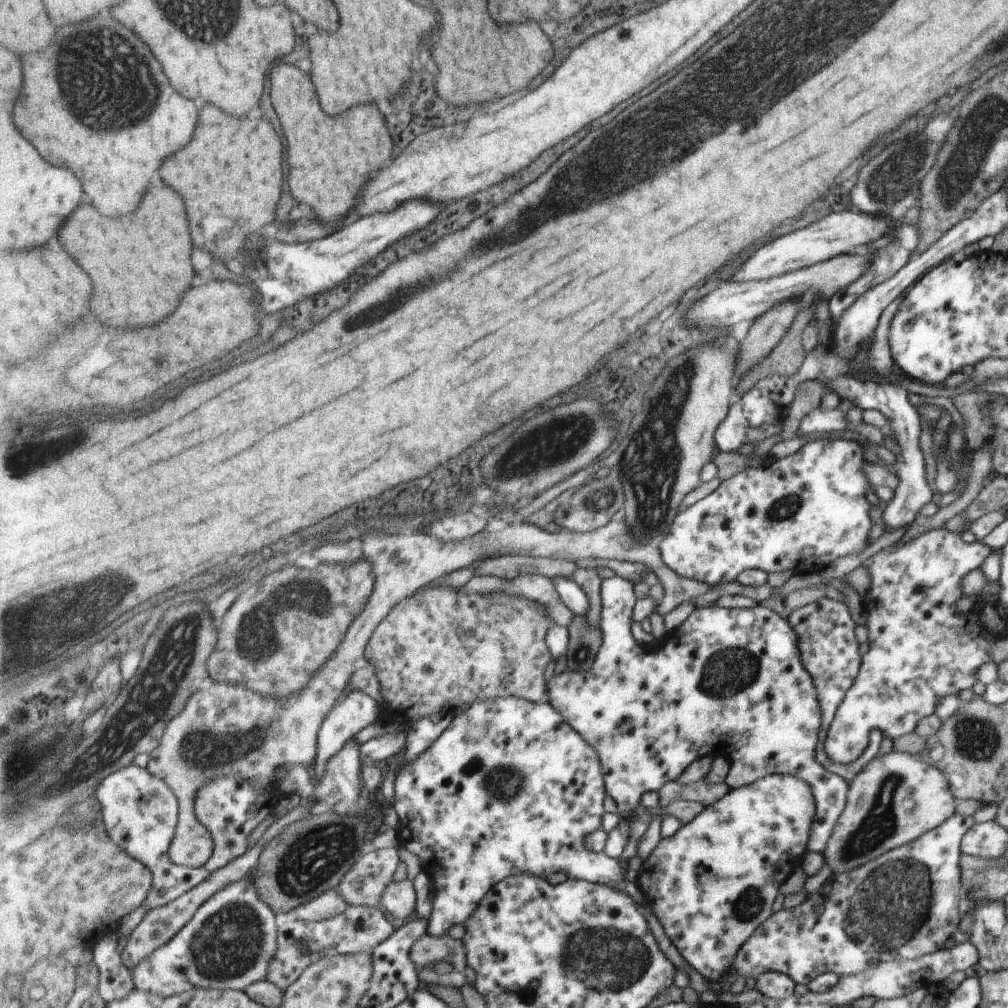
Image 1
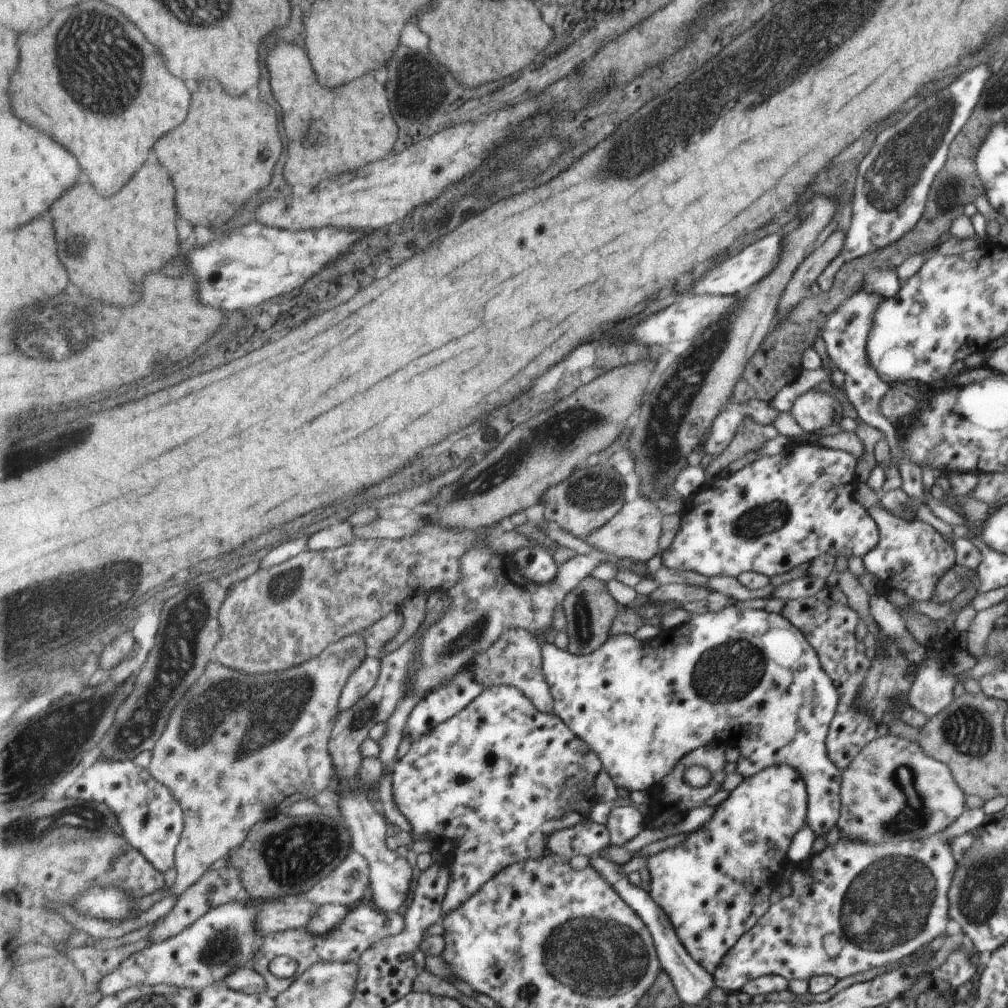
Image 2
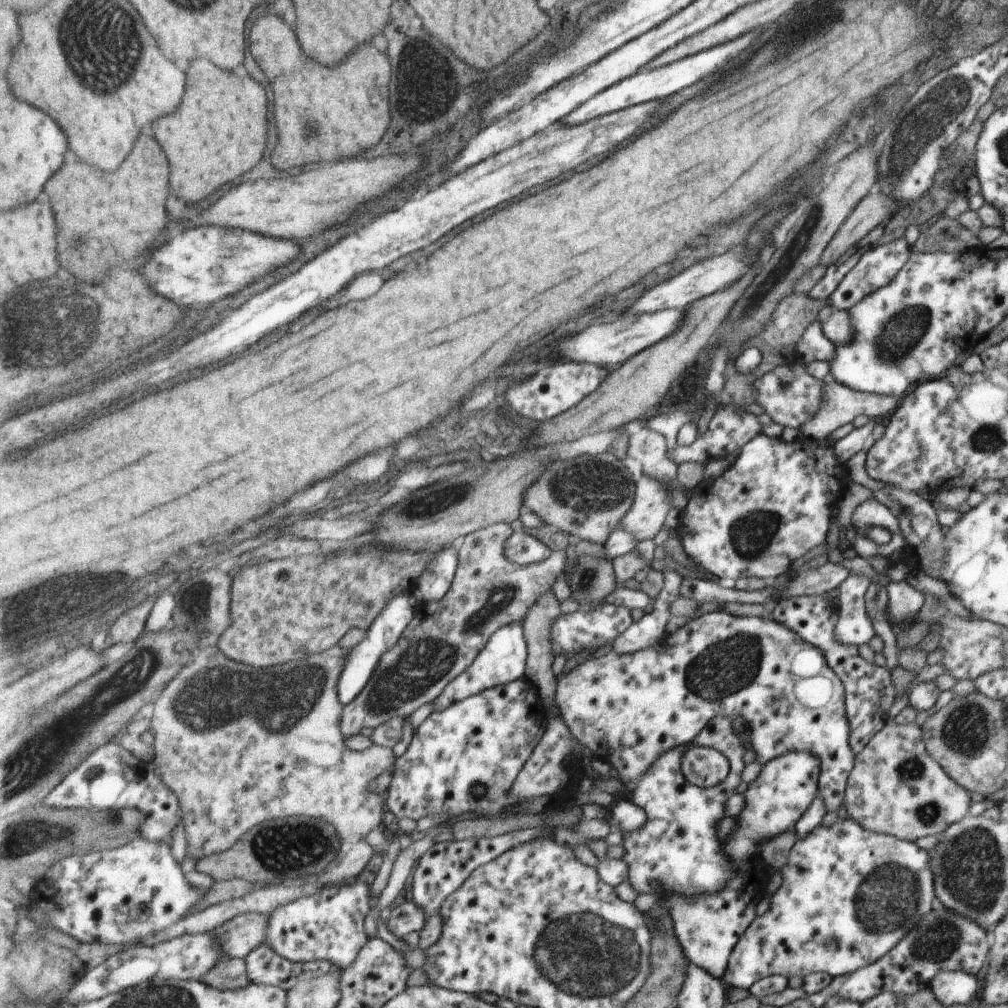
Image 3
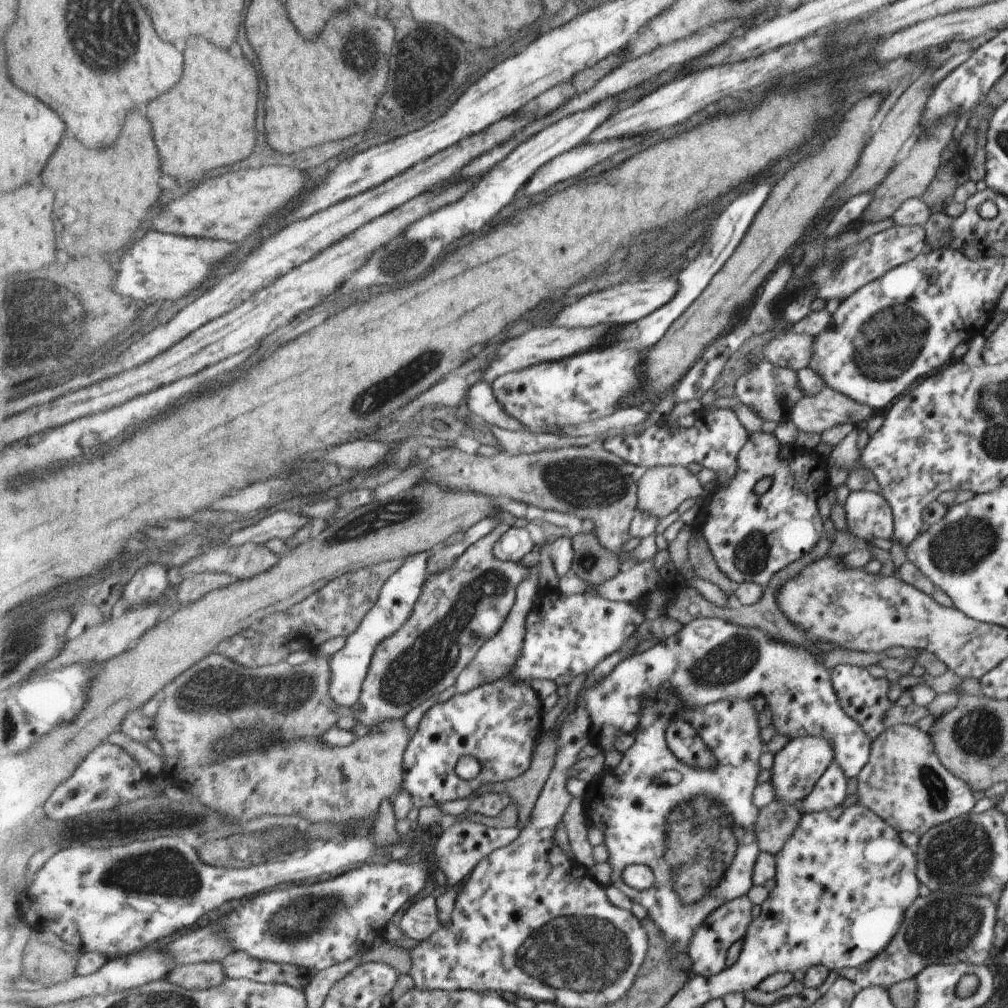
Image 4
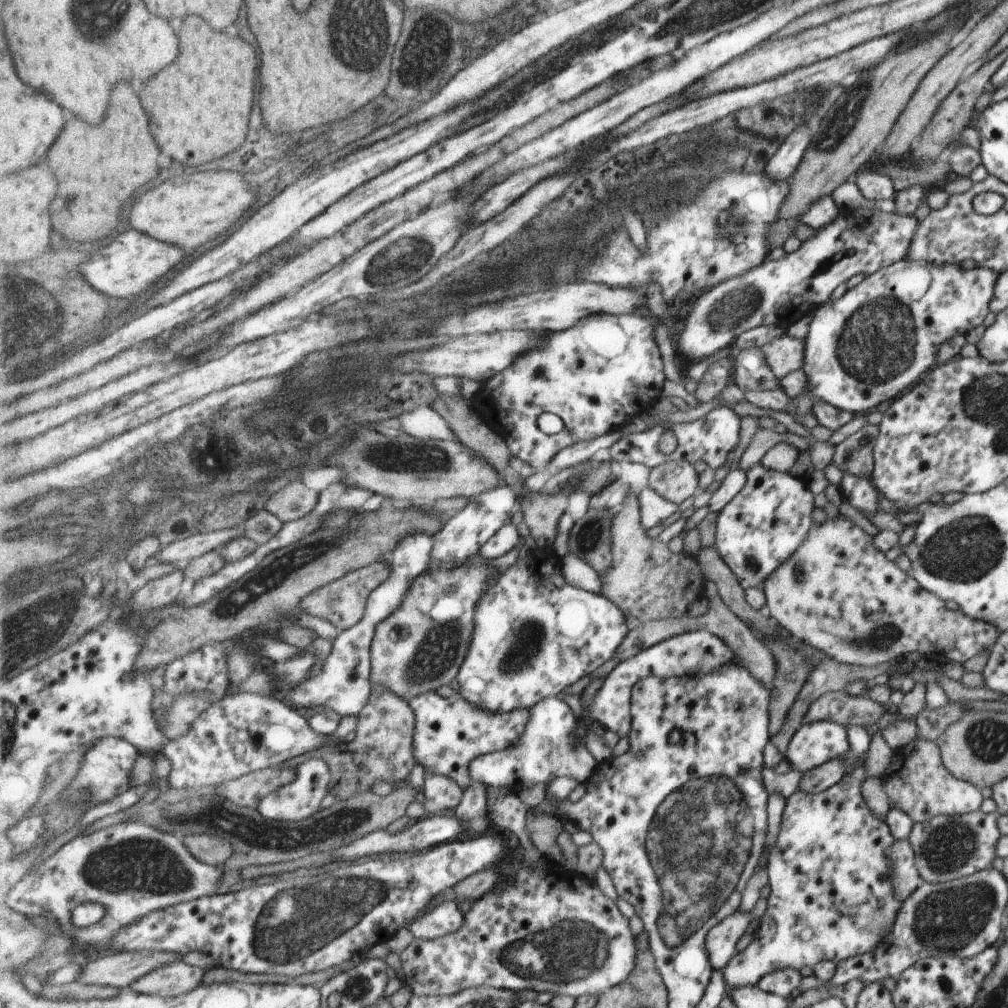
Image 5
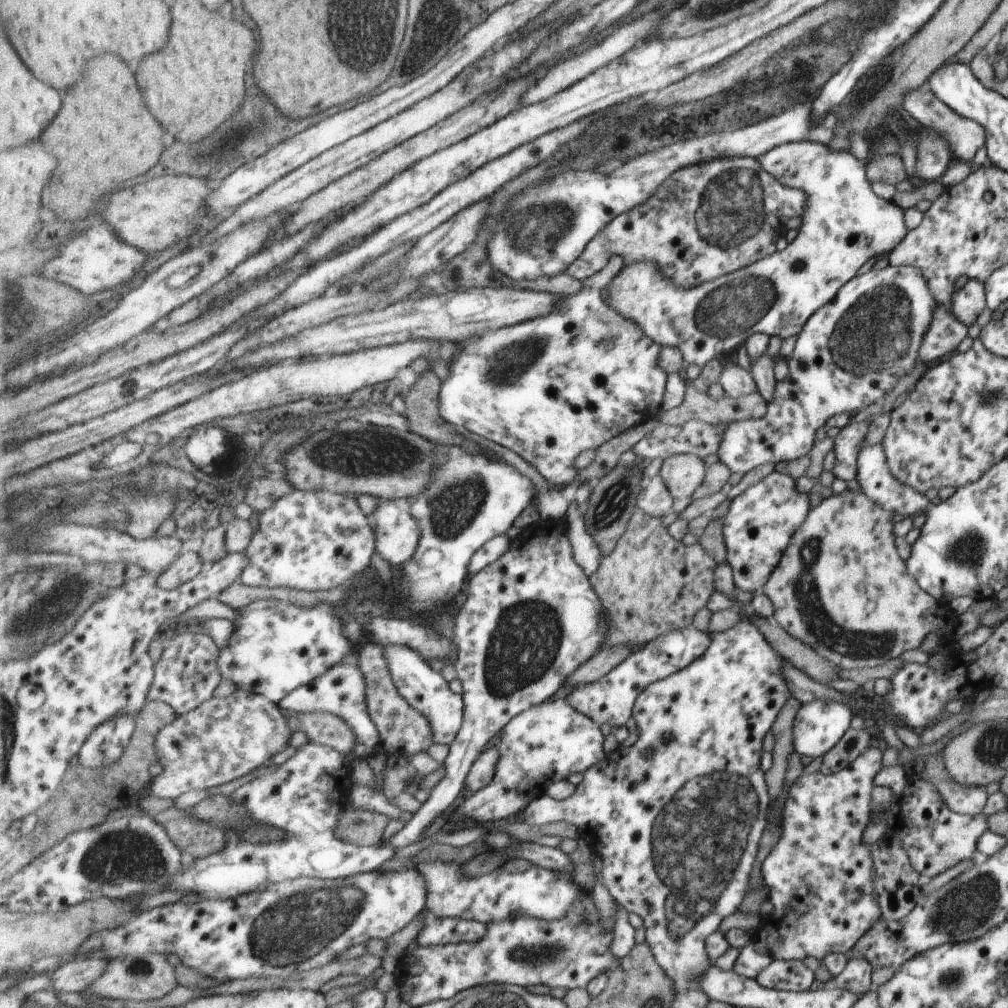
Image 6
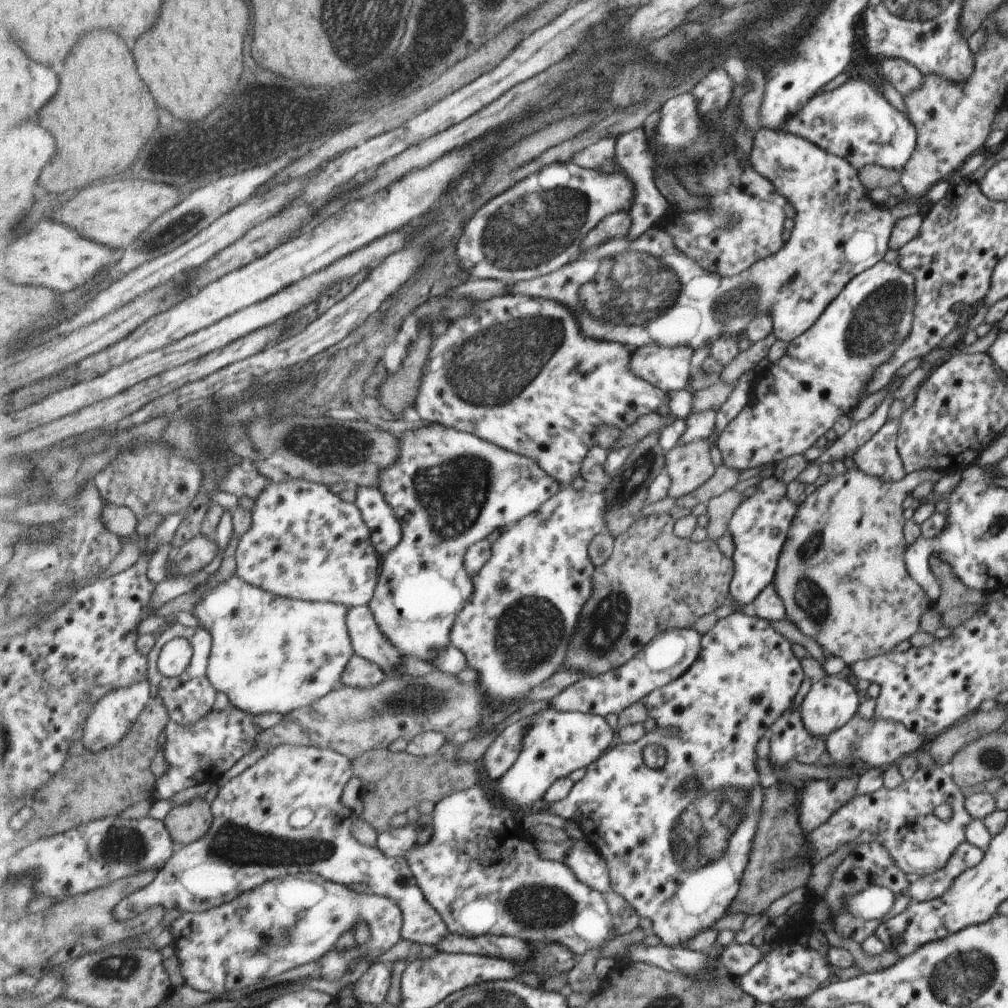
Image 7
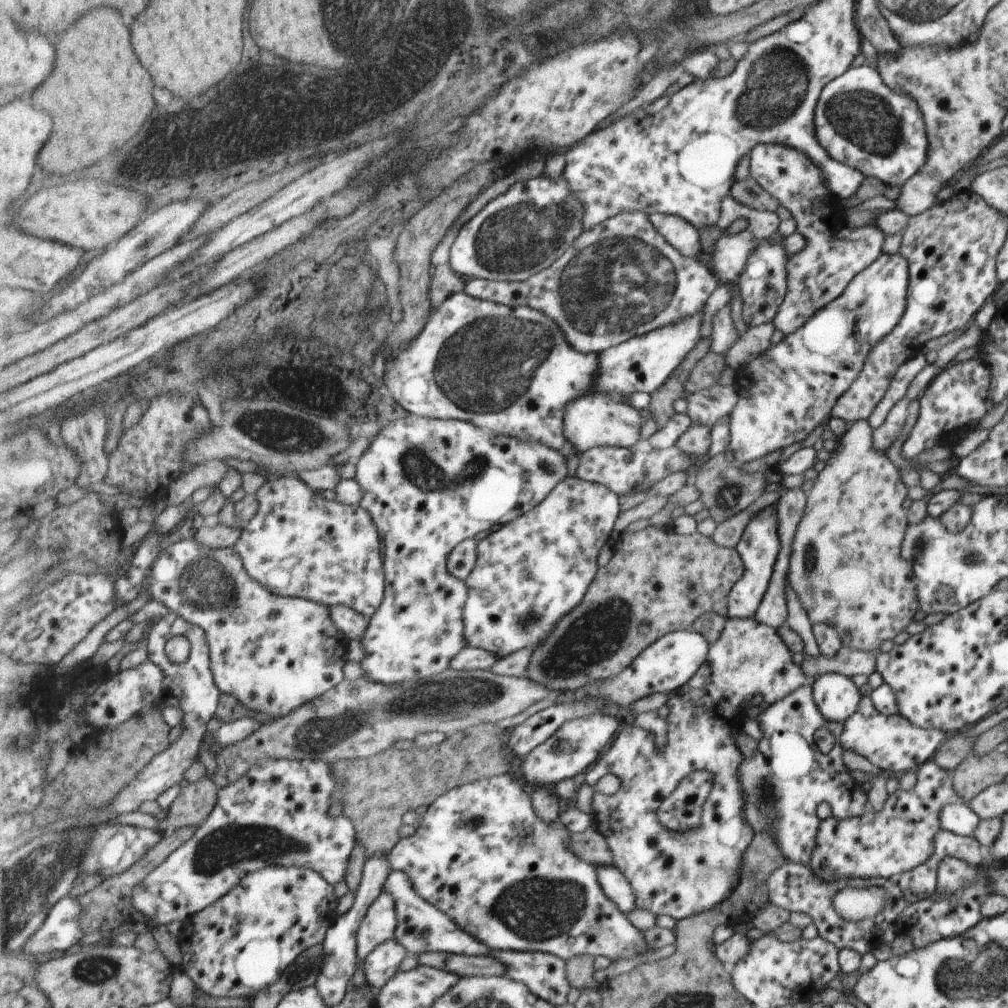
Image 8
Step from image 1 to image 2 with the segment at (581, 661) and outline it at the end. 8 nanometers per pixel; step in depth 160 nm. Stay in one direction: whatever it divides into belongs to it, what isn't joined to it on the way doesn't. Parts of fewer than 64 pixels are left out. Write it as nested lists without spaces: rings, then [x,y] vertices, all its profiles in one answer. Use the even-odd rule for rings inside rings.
[[[589,576],[577,586],[576,590],[573,590],[568,595],[568,598],[565,598],[564,608],[568,623],[567,632],[571,636],[568,652],[571,652],[571,654],[576,656],[591,655],[610,638],[611,626],[613,626],[621,606],[611,596],[606,585],[607,582],[601,582],[601,580],[593,578],[593,576]]]

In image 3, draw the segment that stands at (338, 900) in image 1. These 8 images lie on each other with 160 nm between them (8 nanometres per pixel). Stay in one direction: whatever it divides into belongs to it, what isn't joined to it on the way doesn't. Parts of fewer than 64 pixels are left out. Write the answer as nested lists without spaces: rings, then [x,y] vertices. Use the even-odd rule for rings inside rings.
[[[243,913],[227,921],[223,926],[216,928],[213,932],[214,937],[222,944],[222,949],[227,957],[246,958],[258,946],[266,942],[269,932],[270,914],[262,913]]]

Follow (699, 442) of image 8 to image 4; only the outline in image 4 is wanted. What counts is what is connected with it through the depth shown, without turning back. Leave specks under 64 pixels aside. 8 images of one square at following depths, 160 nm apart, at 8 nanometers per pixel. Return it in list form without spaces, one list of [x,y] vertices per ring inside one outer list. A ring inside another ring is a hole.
[[[683,465],[650,467],[637,483],[638,511],[658,519],[671,514],[687,498],[703,497],[703,486]]]

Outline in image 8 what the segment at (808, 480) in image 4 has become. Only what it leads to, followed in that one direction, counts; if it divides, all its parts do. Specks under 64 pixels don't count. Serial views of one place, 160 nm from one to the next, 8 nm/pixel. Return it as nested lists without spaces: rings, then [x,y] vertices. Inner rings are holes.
[[[769,505],[757,511],[745,525],[743,534],[735,548],[743,562],[743,574],[732,586],[726,599],[725,618],[751,618],[771,584],[772,570],[780,552],[779,519],[776,517],[775,506]]]

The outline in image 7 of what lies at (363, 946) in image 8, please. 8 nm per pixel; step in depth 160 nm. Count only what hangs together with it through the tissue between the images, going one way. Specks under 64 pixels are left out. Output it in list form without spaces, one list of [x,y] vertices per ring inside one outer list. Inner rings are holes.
[[[315,873],[273,879],[209,912],[188,912],[169,927],[185,982],[211,994],[245,990],[291,968],[317,962],[334,949],[343,932],[364,920],[369,928],[367,959],[379,958],[402,938],[404,911],[396,900],[355,892]]]

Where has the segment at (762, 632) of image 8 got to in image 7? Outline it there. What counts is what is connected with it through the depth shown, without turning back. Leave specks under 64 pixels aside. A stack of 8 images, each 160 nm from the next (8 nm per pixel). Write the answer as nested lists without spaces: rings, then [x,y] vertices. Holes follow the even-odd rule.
[[[737,611],[718,618],[716,623],[702,636],[700,654],[691,668],[677,677],[675,681],[668,682],[667,685],[654,690],[645,698],[643,704],[647,708],[647,714],[655,720],[656,724],[653,732],[647,733],[640,740],[622,741],[610,748],[599,760],[588,766],[587,774],[574,784],[573,790],[563,800],[554,803],[547,802],[546,809],[542,811],[561,816],[567,821],[574,821],[582,827],[584,838],[588,839],[608,864],[612,890],[623,896],[640,917],[649,918],[652,921],[652,932],[659,938],[661,945],[683,947],[696,934],[712,926],[717,926],[717,922],[721,922],[721,918],[725,918],[725,914],[729,914],[729,907],[733,906],[733,902],[737,900],[739,882],[741,882],[741,878],[745,874],[745,866],[749,862],[751,841],[756,834],[760,812],[764,809],[765,778],[761,778],[761,770],[757,770],[755,744],[759,738],[769,736],[772,726],[780,714],[789,708],[804,679],[805,676],[799,667],[799,661],[791,652],[790,642],[773,629],[765,619],[744,615]],[[649,743],[656,743],[665,750],[665,763],[658,769],[648,768],[643,760],[643,752]],[[690,778],[698,781],[698,790],[695,790],[697,794],[685,790],[684,784]]]

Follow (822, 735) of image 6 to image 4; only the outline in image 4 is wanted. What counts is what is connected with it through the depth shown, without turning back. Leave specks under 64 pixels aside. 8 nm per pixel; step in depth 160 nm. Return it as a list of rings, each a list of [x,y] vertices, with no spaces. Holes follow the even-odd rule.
[[[807,735],[789,740],[785,746],[773,754],[769,769],[769,782],[776,800],[784,805],[798,807],[799,802],[803,801],[815,788],[816,782],[832,764],[833,758],[835,758],[835,751],[832,750],[832,744],[827,739]]]

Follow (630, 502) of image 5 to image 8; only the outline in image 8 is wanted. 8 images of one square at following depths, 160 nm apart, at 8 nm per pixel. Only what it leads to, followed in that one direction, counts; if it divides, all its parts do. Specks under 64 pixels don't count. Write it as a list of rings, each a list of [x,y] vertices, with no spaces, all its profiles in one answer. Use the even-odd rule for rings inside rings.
[[[648,525],[636,533],[624,533],[609,564],[598,570],[584,601],[534,650],[528,676],[558,693],[589,683],[608,684],[659,637],[690,629],[697,617],[712,611],[716,602],[728,596],[743,570],[736,549],[717,546],[696,531],[680,535],[670,528]]]

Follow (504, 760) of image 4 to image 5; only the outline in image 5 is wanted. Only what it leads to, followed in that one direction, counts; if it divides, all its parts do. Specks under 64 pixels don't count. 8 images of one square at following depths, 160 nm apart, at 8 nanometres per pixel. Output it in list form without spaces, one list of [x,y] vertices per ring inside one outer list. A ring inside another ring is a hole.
[[[435,691],[422,694],[410,702],[416,716],[414,755],[427,775],[452,778],[463,790],[473,784],[469,763],[477,757],[518,747],[532,717],[532,708],[520,708],[504,713],[491,713],[464,697],[461,692],[442,698]]]

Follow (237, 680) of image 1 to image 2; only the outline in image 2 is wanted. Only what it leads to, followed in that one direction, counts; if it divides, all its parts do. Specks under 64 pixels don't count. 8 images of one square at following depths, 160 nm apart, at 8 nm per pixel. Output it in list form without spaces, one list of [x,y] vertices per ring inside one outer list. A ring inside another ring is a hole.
[[[508,519],[477,532],[430,526],[426,532],[420,531],[414,536],[397,540],[357,539],[353,544],[337,550],[301,552],[279,565],[259,570],[228,593],[220,610],[221,640],[215,647],[213,659],[217,664],[248,675],[266,675],[298,667],[318,657],[329,645],[368,629],[385,615],[397,611],[407,598],[417,592],[447,592],[451,586],[456,586],[457,582],[461,582],[461,558],[479,537],[487,537],[497,554],[512,559],[517,550],[536,546],[535,541],[518,534],[517,527]]]

